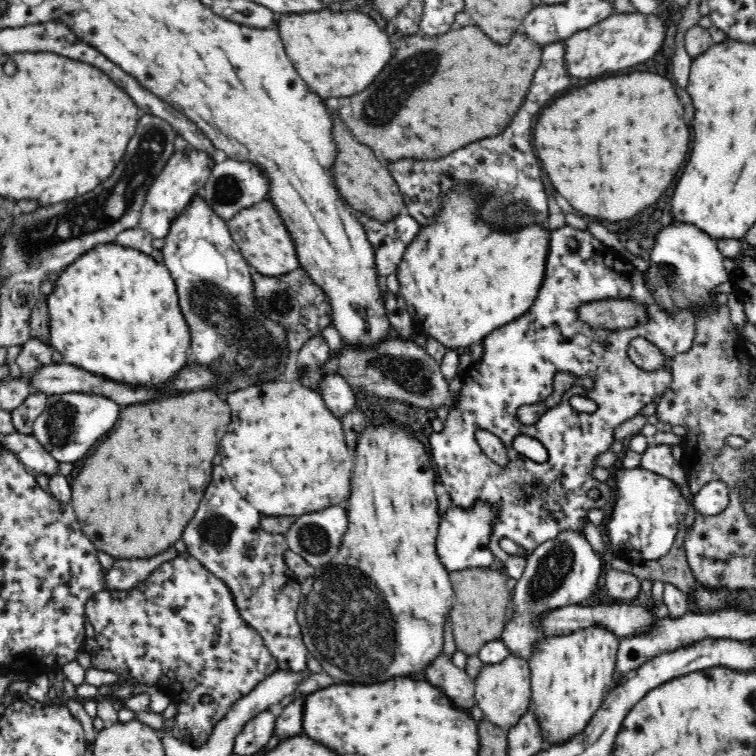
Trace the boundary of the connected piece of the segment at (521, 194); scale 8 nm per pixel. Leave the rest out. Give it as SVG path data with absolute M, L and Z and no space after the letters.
M564 40L544 46L542 64L534 74L530 92L528 92L524 104L520 106L518 114L514 116L514 120L502 134L498 134L494 138L484 138L484 140L472 142L470 146L464 146L464 148L456 150L454 154L448 154L438 160L400 158L400 160L384 161L384 166L398 185L398 193L402 195L405 212L421 226L430 224L432 214L438 210L438 206L442 202L442 196L454 184L477 182L482 188L483 197L489 197L482 210L482 220L486 220L502 230L526 226L528 222L538 222L538 224L546 226L548 198L546 198L546 192L542 186L542 178L540 178L542 170L540 170L540 162L536 158L530 136L532 136L532 126L534 126L536 118L540 116L540 112L554 98L558 98L570 86L570 82L572 82L572 78L566 68Z

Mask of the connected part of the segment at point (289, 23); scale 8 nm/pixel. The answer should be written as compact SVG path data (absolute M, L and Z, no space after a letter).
M330 9L320 12L277 15L278 32L290 62L304 84L310 91L314 91L320 98L344 98L366 90L389 63L390 56L395 53L392 44L395 44L395 35L382 28L366 13L356 11L332 11Z

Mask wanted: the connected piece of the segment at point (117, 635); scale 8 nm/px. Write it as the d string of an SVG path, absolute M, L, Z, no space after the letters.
M186 551L182 554L178 554L174 560L166 560L166 562L160 562L158 568L154 568L150 572L149 576L137 583L134 588L128 588L128 590L110 590L108 588L92 594L84 604L84 614L88 622L92 624L94 628L93 638L97 642L98 650L90 653L91 666L101 671L110 671L116 673L118 679L112 684L102 684L97 687L98 696L108 696L115 694L118 689L125 684L132 687L133 694L143 692L145 696L148 696L146 691L141 691L140 687L136 686L152 686L152 688L164 689L168 691L171 702L174 703L176 713L174 714L174 732L177 738L184 742L188 742L192 745L192 748L199 749L209 741L213 728L223 720L232 705L240 700L243 696L246 696L251 690L256 688L256 685L267 676L274 674L279 669L278 662L271 655L271 652L266 648L263 638L257 633L255 628L248 626L246 622L238 612L238 607L235 605L233 594L230 592L228 585L224 583L220 578L202 566L200 561L188 554Z

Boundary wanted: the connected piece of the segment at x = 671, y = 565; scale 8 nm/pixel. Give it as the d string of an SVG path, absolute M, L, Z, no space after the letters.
M684 518L678 522L678 534L676 534L668 554L658 560L646 560L639 564L633 564L631 573L638 578L640 584L644 581L661 581L676 586L678 590L687 594L689 612L708 614L708 610L700 608L695 600L695 591L699 587L686 561L683 546L686 525L683 520Z

